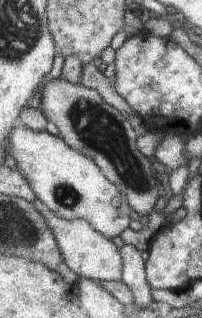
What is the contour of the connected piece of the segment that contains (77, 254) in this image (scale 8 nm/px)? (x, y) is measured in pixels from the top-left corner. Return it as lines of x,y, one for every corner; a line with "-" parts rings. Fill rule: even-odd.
35,199
34,206
45,218
46,224
52,230
54,238
58,241
58,250
61,250
62,258
65,259
66,266
69,266
71,274
79,279
92,279
96,281
120,281
120,272
122,272
122,258
120,250
111,239
102,236
96,232
89,222
80,218
74,220
64,220
54,211
50,210
43,202

